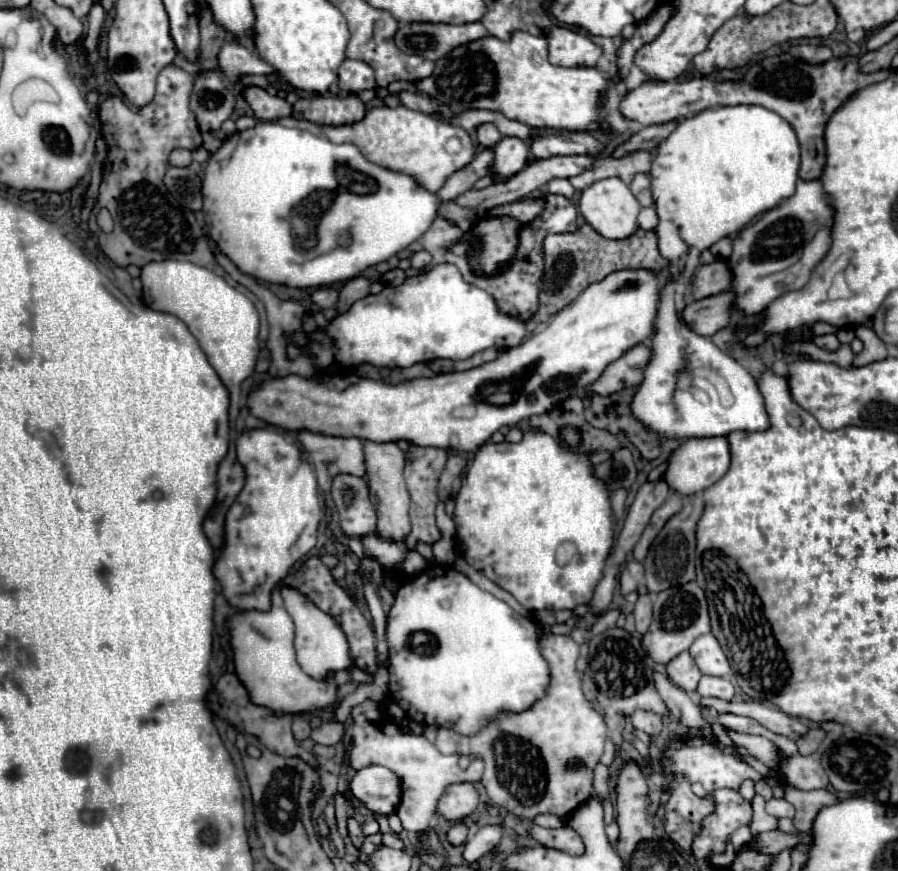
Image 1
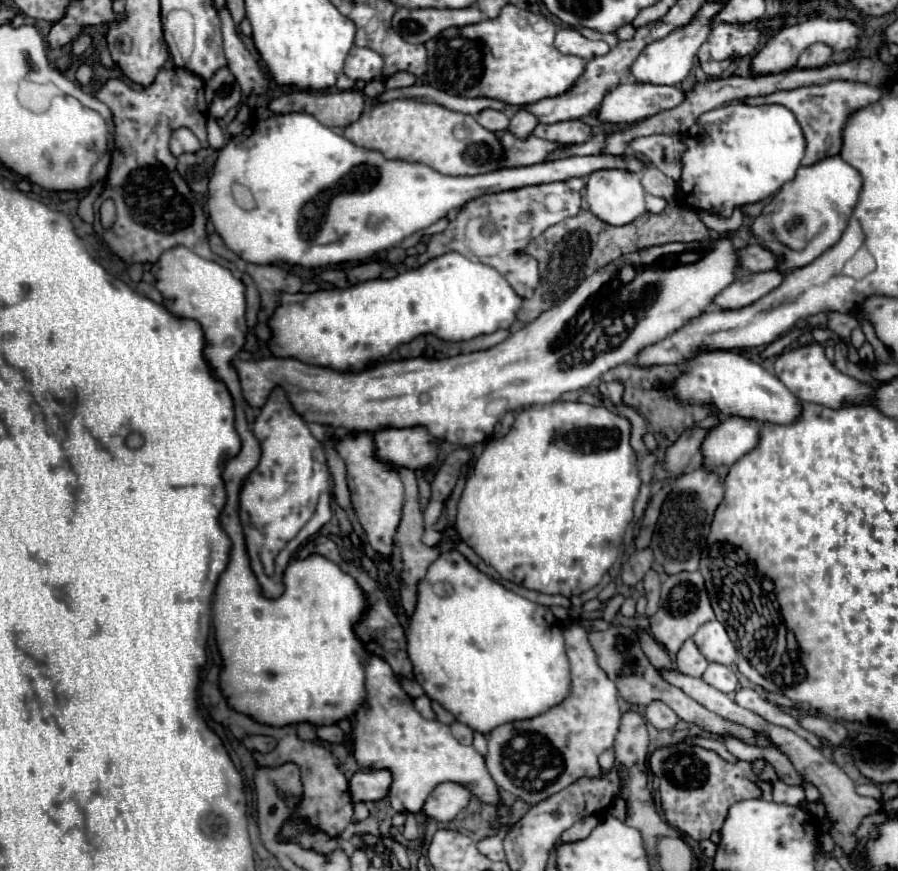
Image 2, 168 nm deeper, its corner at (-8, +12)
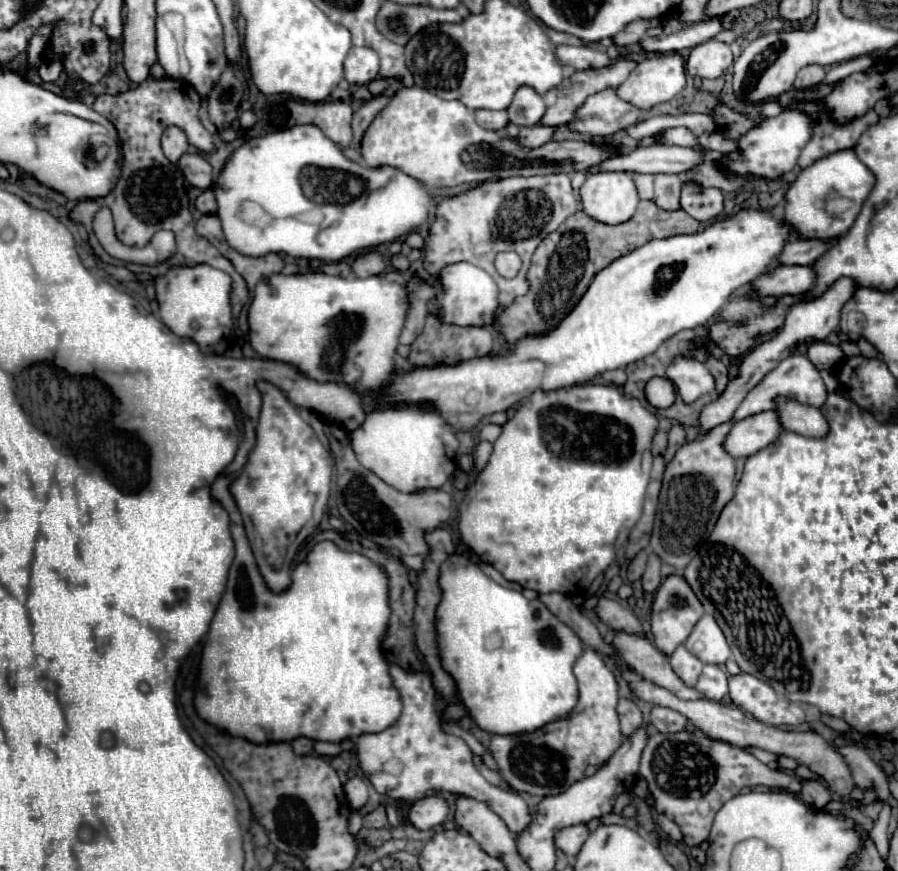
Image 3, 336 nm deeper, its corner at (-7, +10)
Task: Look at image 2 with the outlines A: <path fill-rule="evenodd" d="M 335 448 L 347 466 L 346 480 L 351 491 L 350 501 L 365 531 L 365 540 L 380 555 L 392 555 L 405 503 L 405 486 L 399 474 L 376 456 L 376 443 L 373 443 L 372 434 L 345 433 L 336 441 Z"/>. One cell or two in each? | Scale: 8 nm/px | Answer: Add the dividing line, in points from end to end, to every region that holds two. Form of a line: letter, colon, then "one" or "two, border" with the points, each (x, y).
A: one

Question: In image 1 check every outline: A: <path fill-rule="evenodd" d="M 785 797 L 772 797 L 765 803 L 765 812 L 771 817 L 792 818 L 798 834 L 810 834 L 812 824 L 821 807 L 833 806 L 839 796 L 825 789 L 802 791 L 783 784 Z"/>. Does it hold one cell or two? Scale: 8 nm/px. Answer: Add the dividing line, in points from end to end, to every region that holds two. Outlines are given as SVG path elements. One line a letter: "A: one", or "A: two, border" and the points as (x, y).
A: two, border (784, 797), (794, 809), (794, 815), (791, 817)

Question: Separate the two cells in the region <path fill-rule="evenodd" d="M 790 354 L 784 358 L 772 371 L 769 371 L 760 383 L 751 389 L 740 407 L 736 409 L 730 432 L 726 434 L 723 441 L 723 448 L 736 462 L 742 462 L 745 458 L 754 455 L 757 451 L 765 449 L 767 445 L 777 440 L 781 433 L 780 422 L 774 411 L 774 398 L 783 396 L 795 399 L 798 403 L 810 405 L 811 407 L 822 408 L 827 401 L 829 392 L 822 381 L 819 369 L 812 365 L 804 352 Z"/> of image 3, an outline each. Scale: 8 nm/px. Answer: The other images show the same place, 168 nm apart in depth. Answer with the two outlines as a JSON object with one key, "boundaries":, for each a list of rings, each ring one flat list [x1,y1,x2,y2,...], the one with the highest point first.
{"boundaries":[[[801,352,801,355,798,355,799,353,790,354,790,356,780,361,772,371,769,371,764,376,764,379,754,389,751,389,746,394,746,397,741,401,740,407,736,409,733,422,745,419,745,417,755,415,756,413,774,410,774,398,779,396,795,399,798,403,810,405,811,407,823,407,829,392,826,391,827,388,824,385,824,381,822,381,819,369,816,369,816,365,812,365,812,361,808,359,804,352]],[[763,411,732,422,730,432,723,441,723,448,736,462,742,462,777,440,780,433,776,411]]]}

